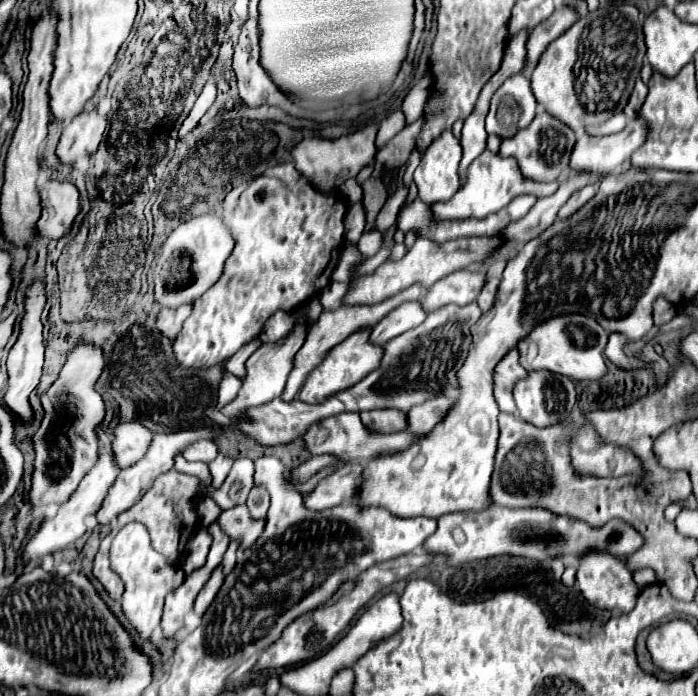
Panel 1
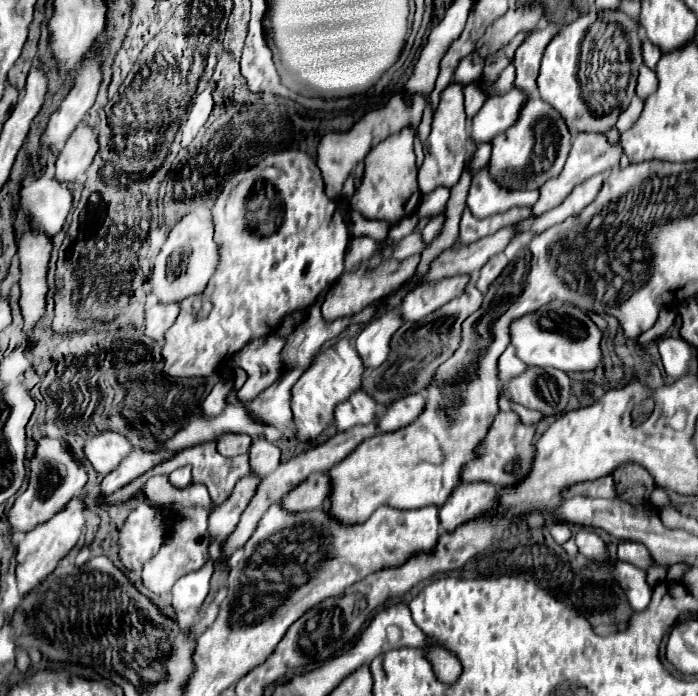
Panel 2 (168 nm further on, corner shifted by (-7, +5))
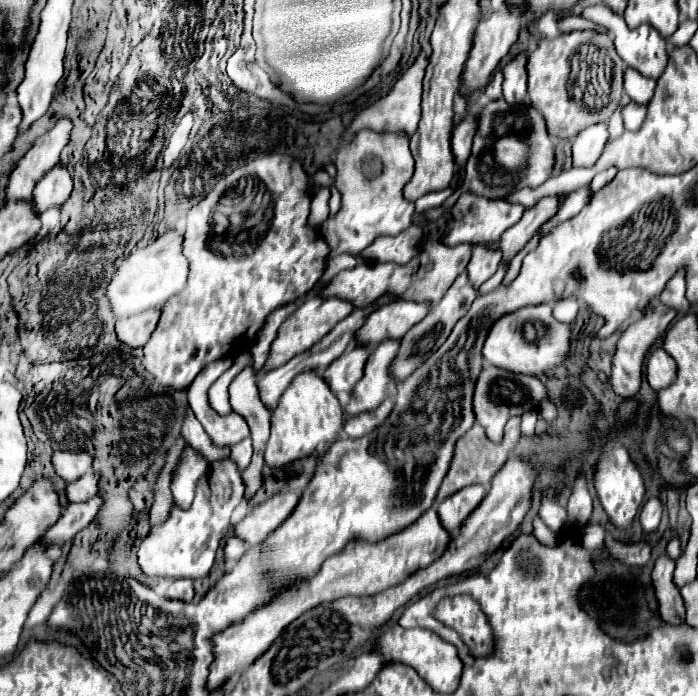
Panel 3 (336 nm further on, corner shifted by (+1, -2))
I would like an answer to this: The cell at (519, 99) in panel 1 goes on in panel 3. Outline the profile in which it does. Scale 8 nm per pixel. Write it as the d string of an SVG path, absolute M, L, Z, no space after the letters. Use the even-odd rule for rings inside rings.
M468 117L464 119L460 125L454 127L452 131L452 153L454 153L454 161L456 165L462 169L468 161L470 155L470 147L472 147L472 137L476 133L476 119Z

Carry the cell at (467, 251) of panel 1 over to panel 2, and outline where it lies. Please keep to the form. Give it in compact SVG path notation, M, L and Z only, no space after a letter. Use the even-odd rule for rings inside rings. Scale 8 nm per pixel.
M410 256L408 260L386 260L382 262L378 268L374 270L364 270L364 268L356 268L354 272L344 272L340 276L340 280L334 282L334 286L328 290L324 304L322 304L322 314L326 320L334 320L338 316L350 316L354 312L360 312L360 308L384 298L388 292L394 292L396 288L400 288L400 284L404 284L404 280L408 280L416 266L420 262L420 256Z

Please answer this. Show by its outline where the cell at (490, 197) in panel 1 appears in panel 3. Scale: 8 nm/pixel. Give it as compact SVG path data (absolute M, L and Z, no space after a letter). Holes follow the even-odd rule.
M462 193L460 199L456 201L452 209L452 217L448 221L446 233L444 233L444 243L446 245L460 245L460 243L478 243L478 245L488 245L494 241L500 241L502 233L512 227L516 221L520 221L524 213L522 205L510 205L502 199L484 199L480 195L472 193Z

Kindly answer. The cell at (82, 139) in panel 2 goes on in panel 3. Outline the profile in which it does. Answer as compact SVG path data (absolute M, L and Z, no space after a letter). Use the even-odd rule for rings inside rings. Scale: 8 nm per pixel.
M56 165L52 167L38 183L32 193L32 205L36 207L36 213L44 213L50 207L62 205L72 191L72 175L68 167Z

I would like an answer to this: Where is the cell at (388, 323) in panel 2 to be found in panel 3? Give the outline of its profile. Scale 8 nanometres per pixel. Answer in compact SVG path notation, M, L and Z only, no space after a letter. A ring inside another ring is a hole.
M354 345L352 349L344 351L344 355L340 355L340 359L336 359L336 363L332 363L332 367L328 367L328 371L324 371L324 381L328 383L328 387L334 393L352 393L356 383L362 379L364 375L364 361L368 357L368 349Z

